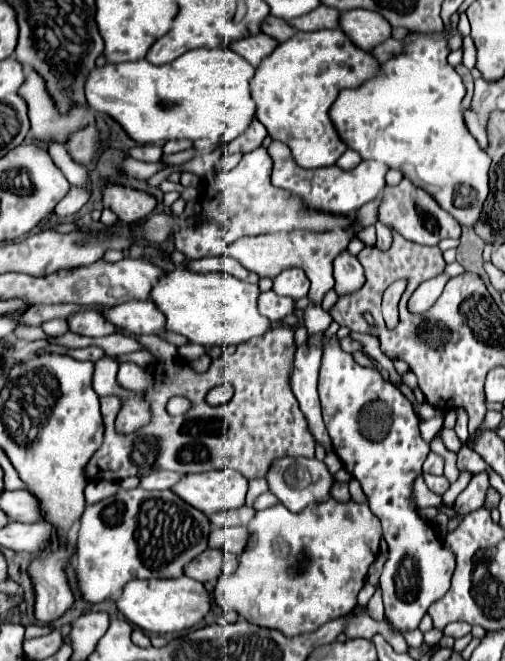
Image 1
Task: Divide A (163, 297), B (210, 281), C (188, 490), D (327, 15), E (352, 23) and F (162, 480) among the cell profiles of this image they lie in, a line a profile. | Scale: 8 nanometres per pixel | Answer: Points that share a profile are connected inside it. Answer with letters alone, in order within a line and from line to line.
A B
C
D
E
F

